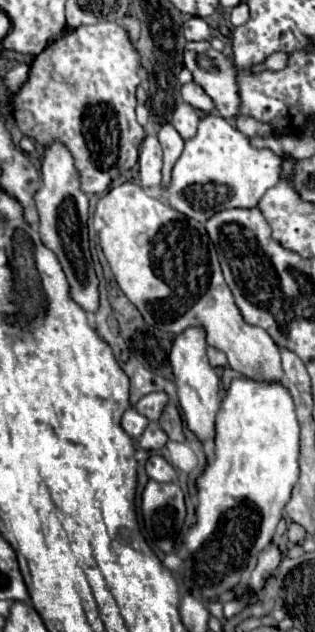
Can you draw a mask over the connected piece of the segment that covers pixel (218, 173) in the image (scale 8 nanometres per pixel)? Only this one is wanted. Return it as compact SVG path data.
M220 115L200 119L198 133L186 139L184 151L172 169L170 183L162 187L162 199L176 211L200 223L214 213L232 207L256 207L260 197L280 179L280 157L270 149L254 149L242 135Z

